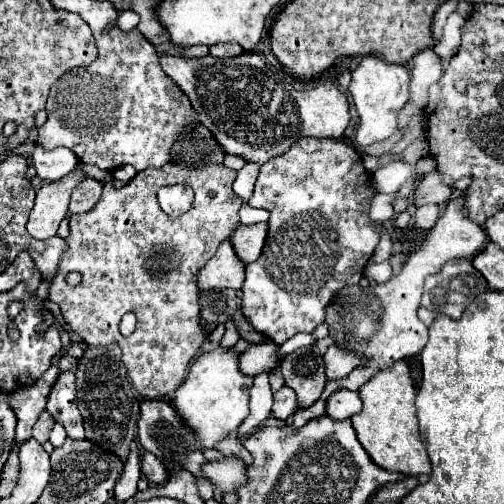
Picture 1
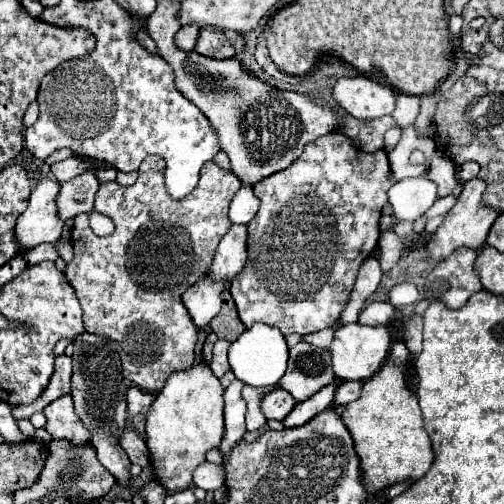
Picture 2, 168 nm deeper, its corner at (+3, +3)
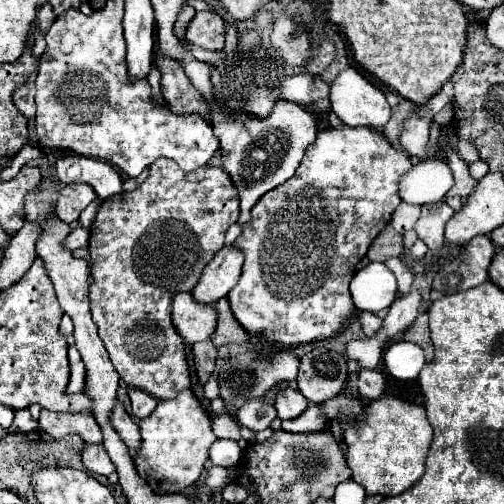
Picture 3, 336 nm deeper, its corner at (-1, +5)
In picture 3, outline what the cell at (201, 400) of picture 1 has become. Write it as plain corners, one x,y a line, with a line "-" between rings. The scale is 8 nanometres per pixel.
191,388
177,394
177,398
159,400
153,414
139,422
139,428
143,444
137,452
135,466
139,476
147,480
153,490
159,490
159,494
177,494
199,480
203,464
209,458
209,446
217,436
213,434
209,412

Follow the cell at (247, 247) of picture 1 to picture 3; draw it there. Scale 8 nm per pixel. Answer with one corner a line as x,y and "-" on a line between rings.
235,244
223,246
205,266
199,284
193,288
193,298
197,302
213,304
219,298
227,296
229,290
237,284
243,260
245,258
241,250
235,248

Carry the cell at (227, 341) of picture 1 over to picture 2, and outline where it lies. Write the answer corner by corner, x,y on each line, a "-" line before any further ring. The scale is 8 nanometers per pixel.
215,342
213,346
213,360
209,364
209,368
213,370
213,374
217,378
221,378
225,372
229,372
229,362
227,362
227,350
229,350
229,342

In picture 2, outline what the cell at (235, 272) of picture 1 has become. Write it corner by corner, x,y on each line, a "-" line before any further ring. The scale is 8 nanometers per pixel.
207,276
201,278
193,288
189,288
181,300
187,308
193,324
203,330
209,326
209,322
219,314
221,308
221,292
227,290
227,284
221,284
217,280
209,280

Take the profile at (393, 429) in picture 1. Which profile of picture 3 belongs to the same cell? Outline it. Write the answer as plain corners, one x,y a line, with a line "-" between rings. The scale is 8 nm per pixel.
385,392
379,400
367,404
361,416
343,426
343,440
347,444
347,464
353,470
353,480
365,488
365,494
397,496
423,476
433,428
427,422
423,406

